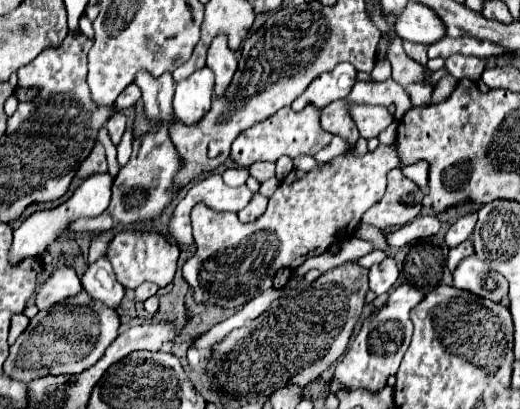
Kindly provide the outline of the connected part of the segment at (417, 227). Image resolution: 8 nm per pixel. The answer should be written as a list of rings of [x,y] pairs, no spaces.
[[[420,215],[416,217],[412,223],[392,231],[392,233],[384,233],[382,235],[386,237],[386,241],[390,243],[390,247],[404,247],[406,243],[414,241],[414,239],[424,239],[424,237],[432,237],[440,231],[442,227],[442,221],[438,219],[438,215]]]

